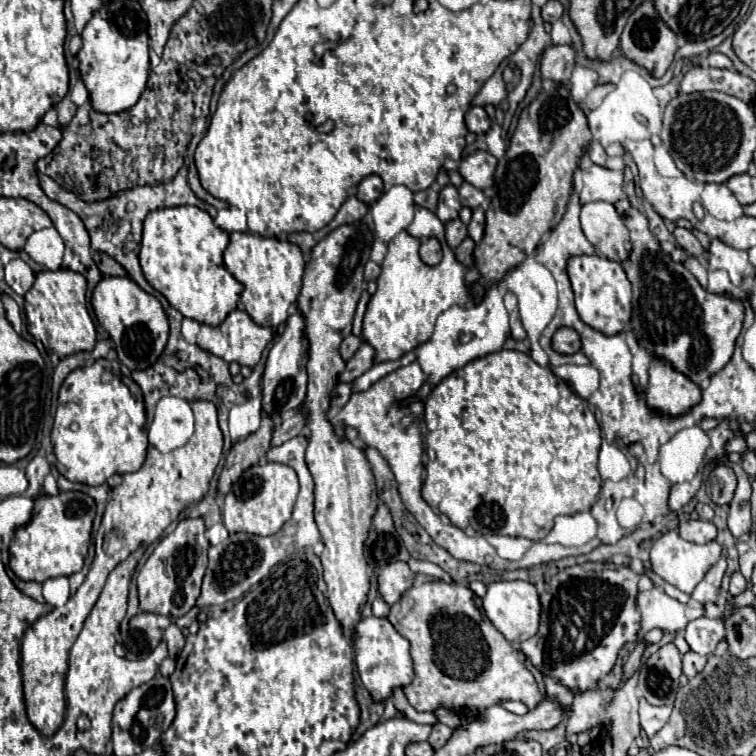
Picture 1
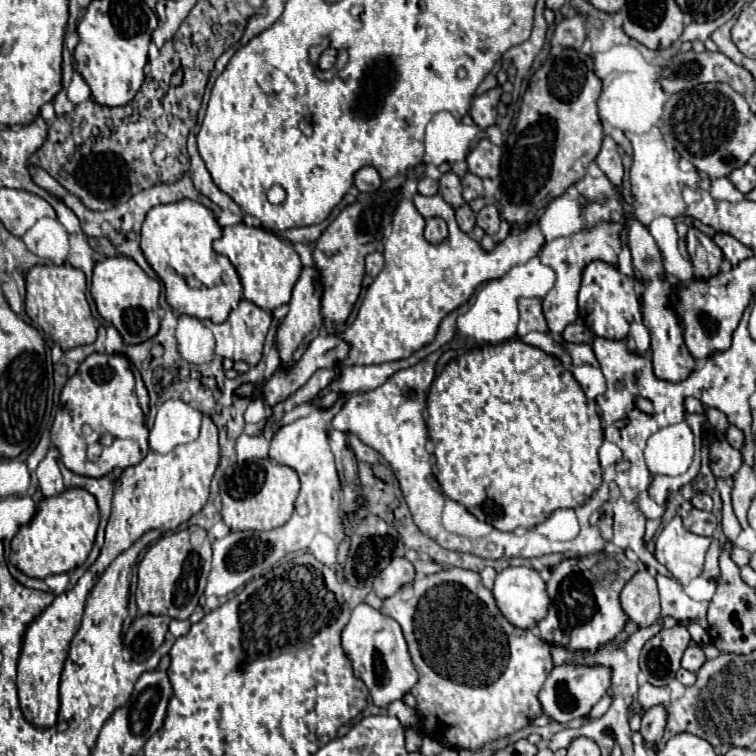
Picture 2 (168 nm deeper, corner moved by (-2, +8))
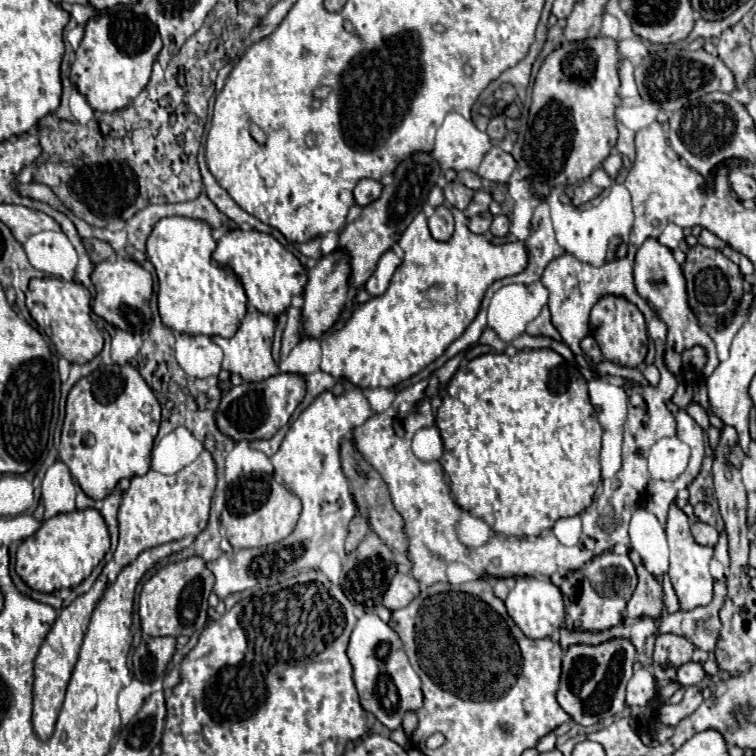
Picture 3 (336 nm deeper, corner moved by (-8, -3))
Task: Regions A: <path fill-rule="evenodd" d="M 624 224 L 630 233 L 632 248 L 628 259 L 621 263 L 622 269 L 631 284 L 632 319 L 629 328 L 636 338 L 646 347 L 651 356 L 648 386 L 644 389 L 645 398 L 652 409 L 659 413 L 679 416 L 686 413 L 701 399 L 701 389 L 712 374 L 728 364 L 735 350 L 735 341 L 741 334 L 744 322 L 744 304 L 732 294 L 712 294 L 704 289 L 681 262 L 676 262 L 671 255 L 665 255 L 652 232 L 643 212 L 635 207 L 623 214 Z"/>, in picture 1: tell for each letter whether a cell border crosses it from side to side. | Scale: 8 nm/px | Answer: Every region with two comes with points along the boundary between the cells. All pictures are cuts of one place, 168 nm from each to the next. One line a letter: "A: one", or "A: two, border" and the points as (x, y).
A: two, border (651, 357), (653, 355), (662, 356), (701, 386)

